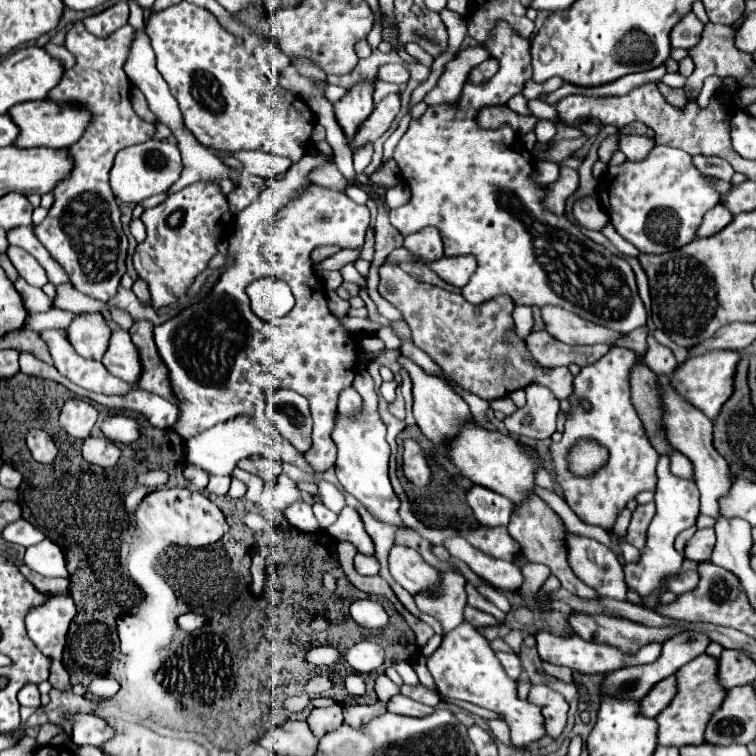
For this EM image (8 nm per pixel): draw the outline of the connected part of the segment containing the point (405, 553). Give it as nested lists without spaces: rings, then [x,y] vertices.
[[[395,545],[389,555],[389,571],[393,579],[411,595],[431,593],[441,585],[441,573],[425,563],[415,549]]]

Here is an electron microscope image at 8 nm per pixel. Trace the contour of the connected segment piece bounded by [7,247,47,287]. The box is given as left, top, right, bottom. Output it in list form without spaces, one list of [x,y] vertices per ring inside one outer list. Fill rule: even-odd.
[[[9,247],[7,251],[11,263],[15,265],[17,273],[33,287],[43,287],[47,283],[47,275],[43,271],[43,267],[37,263],[37,259],[33,255],[29,255],[27,251],[19,249],[19,247]]]

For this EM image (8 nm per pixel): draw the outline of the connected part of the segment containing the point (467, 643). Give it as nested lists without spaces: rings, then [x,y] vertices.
[[[463,621],[459,627],[443,637],[441,647],[427,659],[427,669],[433,675],[439,695],[445,701],[469,701],[497,713],[509,725],[513,747],[523,749],[529,743],[545,737],[543,715],[539,707],[535,707],[527,699],[519,699],[517,681],[513,681],[503,671],[489,641],[467,621]]]

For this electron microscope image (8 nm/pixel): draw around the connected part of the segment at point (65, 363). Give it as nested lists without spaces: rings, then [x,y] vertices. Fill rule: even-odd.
[[[63,329],[43,331],[43,339],[49,343],[51,357],[61,375],[65,375],[75,385],[103,395],[127,395],[133,385],[111,375],[99,361],[79,357],[65,337]]]

